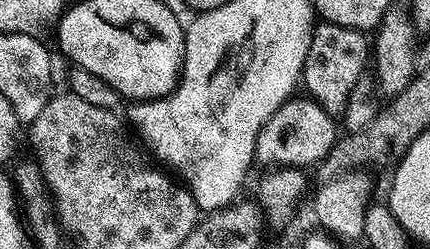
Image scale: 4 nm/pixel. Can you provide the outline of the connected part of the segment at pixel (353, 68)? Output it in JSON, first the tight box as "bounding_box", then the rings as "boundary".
{"bounding_box":[301,21,372,118],"boundary":[[[322,21],[315,24],[312,43],[308,47],[308,55],[304,59],[301,84],[304,89],[306,85],[307,90],[305,89],[305,92],[311,101],[314,101],[320,107],[324,107],[324,111],[328,111],[331,117],[341,118],[344,107],[348,107],[348,95],[352,95],[352,87],[356,87],[358,80],[367,72],[371,57],[372,45],[363,30],[349,29],[348,27],[340,27],[331,21]]]}

